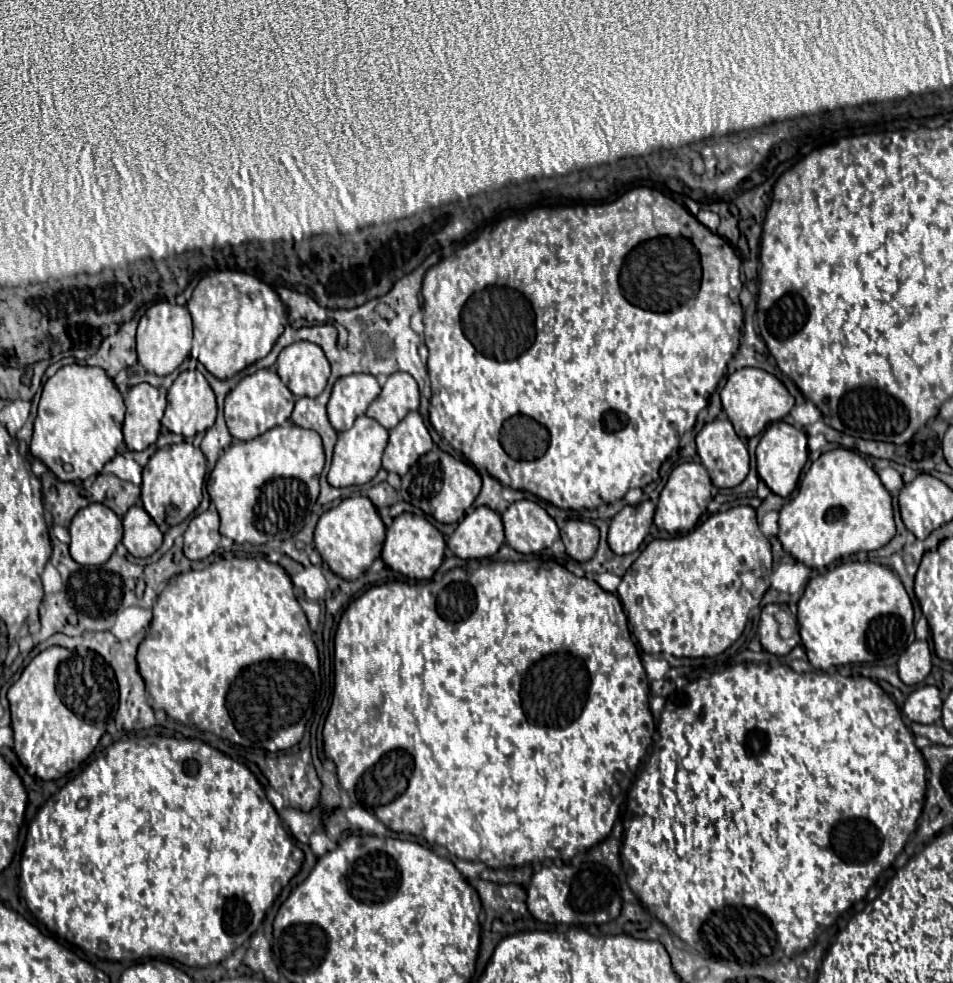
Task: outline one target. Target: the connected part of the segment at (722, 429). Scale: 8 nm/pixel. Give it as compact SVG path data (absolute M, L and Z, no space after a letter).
M713 420L701 428L697 434L697 454L701 464L707 468L711 482L717 488L735 488L739 486L749 472L749 452L747 446L739 440L729 420Z

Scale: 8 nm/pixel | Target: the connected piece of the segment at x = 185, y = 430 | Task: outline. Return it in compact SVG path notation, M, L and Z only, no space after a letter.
M185 370L181 372L173 386L167 392L167 408L161 424L175 434L181 434L185 438L193 438L197 432L205 432L207 428L213 426L213 420L217 416L217 404L215 404L215 394L205 380L205 376L199 370Z

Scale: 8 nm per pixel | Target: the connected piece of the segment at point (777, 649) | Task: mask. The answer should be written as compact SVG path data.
M767 604L761 612L761 622L759 622L759 640L763 644L763 648L771 654L777 654L777 656L785 656L793 650L793 646L799 642L799 636L797 638L787 638L783 640L779 636L779 624L775 620L775 614L779 612L779 606L777 604Z

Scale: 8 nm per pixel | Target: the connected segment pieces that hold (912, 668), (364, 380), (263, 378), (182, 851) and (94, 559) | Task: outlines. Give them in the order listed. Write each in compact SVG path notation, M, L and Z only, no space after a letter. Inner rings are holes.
M915 640L899 658L899 678L905 684L919 684L931 672L931 650L927 640Z
M371 374L341 376L331 390L327 402L327 416L331 426L341 432L349 430L357 416L365 414L367 406L379 396L381 388Z
M263 368L253 374L247 374L227 396L225 396L225 420L227 428L233 438L237 440L251 440L253 436L259 436L261 432L267 432L269 428L281 426L289 420L293 412L295 396L291 390L281 382L279 374Z
M163 735L128 738L107 746L83 772L67 782L57 794L53 794L39 810L26 836L20 863L20 889L31 914L47 926L49 932L61 936L69 944L79 946L83 952L91 952L107 960L141 960L141 958L167 958L187 966L219 964L241 948L261 926L267 908L289 880L299 872L303 852L293 844L285 832L275 808L265 796L265 790L251 774L251 770L211 748L195 738L176 738ZM87 798L89 804L79 810L77 802Z
M89 504L75 514L69 534L71 558L85 566L99 566L111 558L115 546L121 542L123 524L105 504Z

